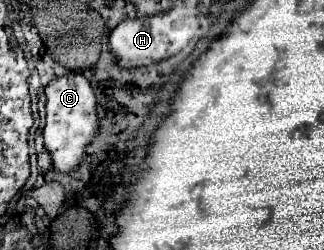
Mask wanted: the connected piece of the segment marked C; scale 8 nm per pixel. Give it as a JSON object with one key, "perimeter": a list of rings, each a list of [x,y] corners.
{"perimeter":[[[69,73],[69,75],[53,79],[45,87],[45,95],[47,95],[47,105],[45,105],[47,125],[45,125],[45,133],[43,133],[45,147],[51,153],[55,169],[61,173],[71,173],[79,167],[79,163],[85,155],[87,143],[91,143],[91,139],[95,137],[97,99],[95,99],[95,93],[89,85],[89,79],[85,75],[79,75],[79,73]]]}

